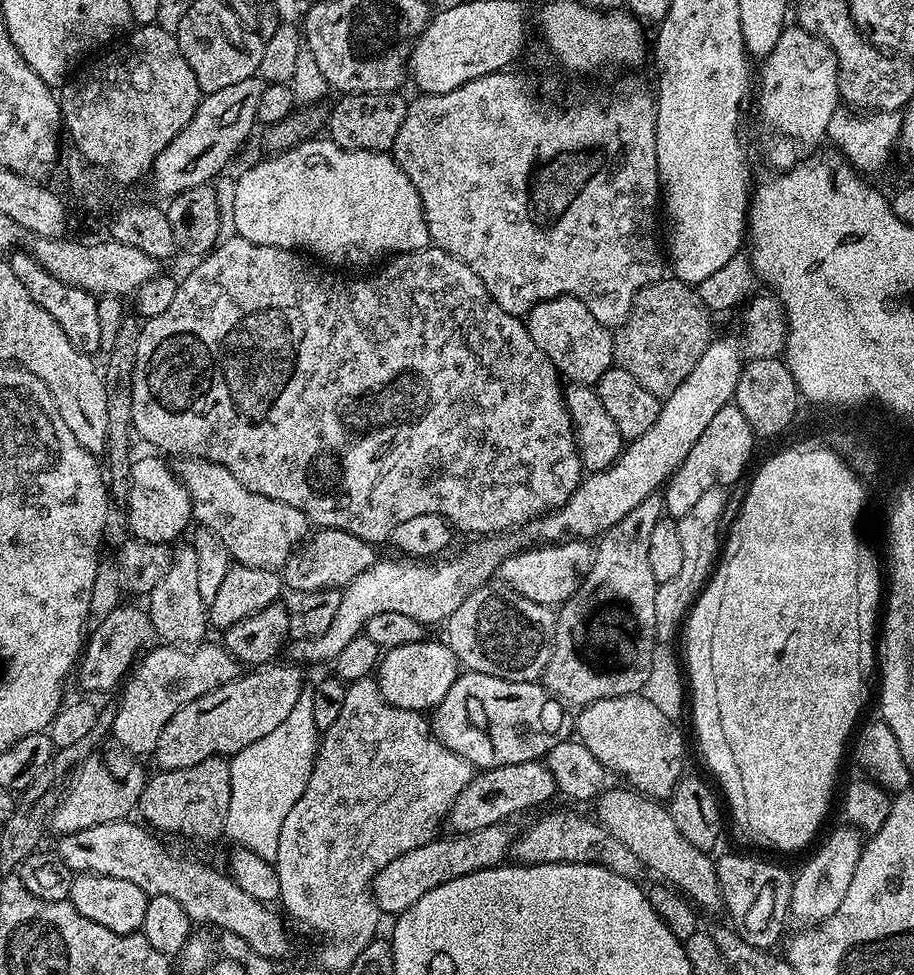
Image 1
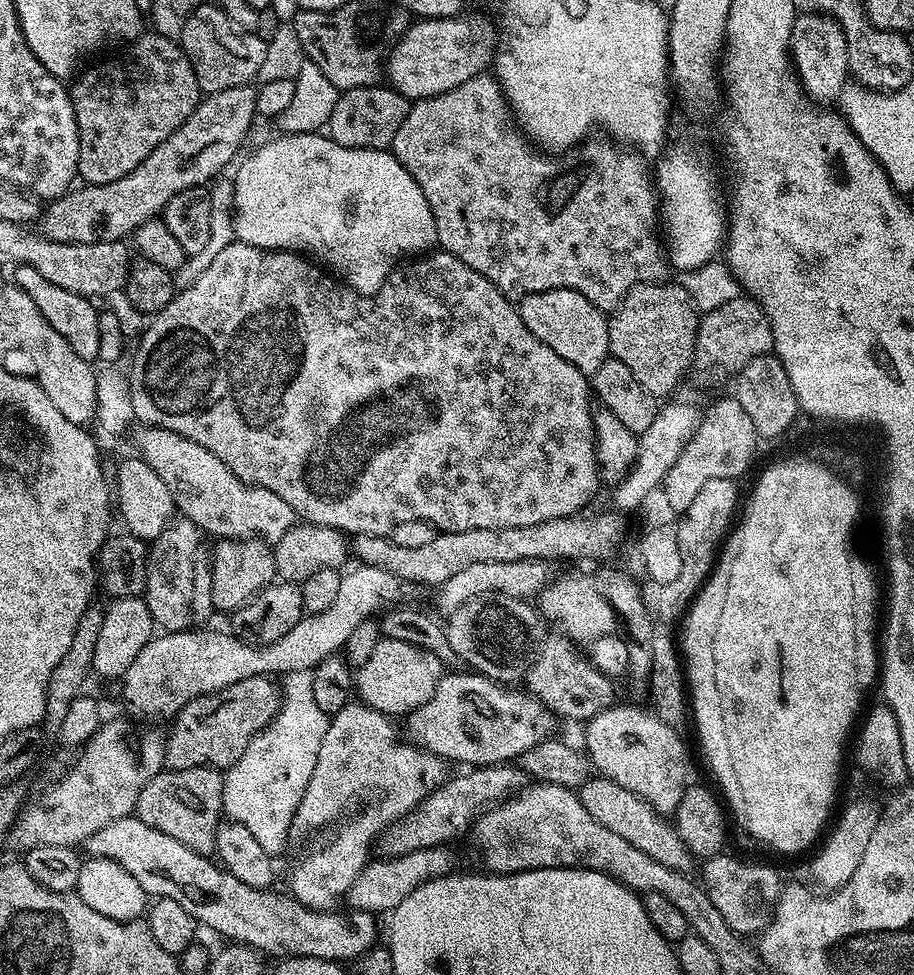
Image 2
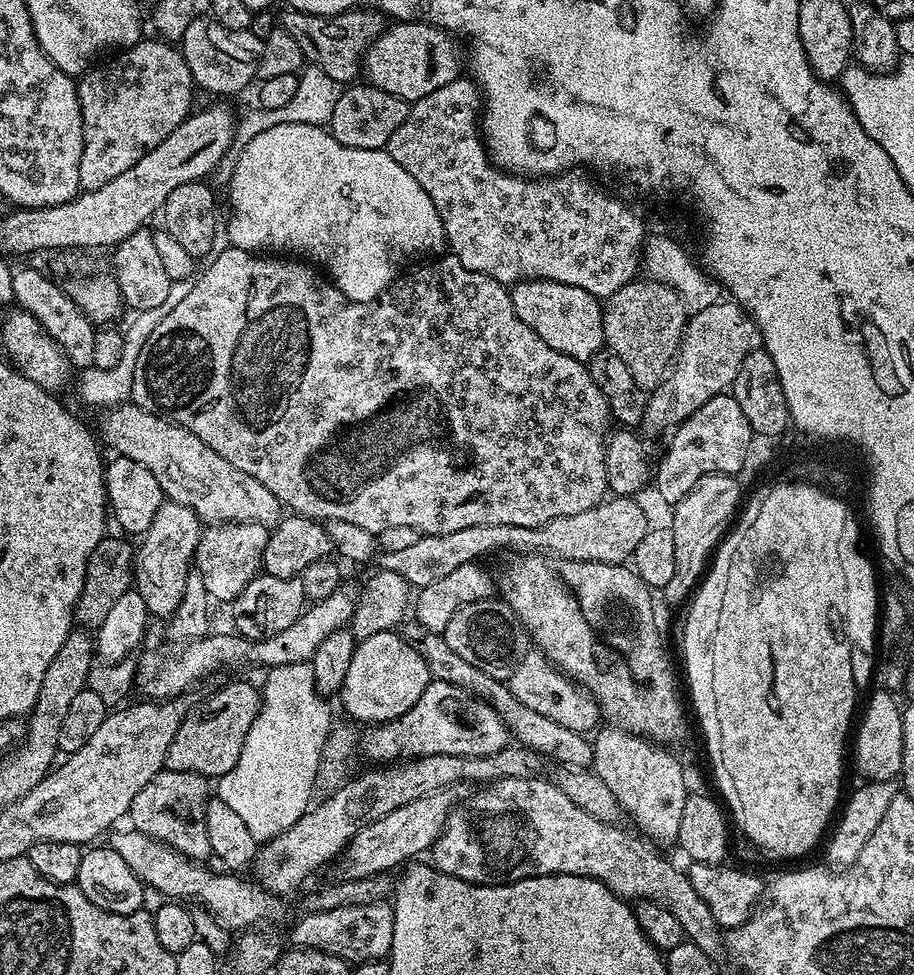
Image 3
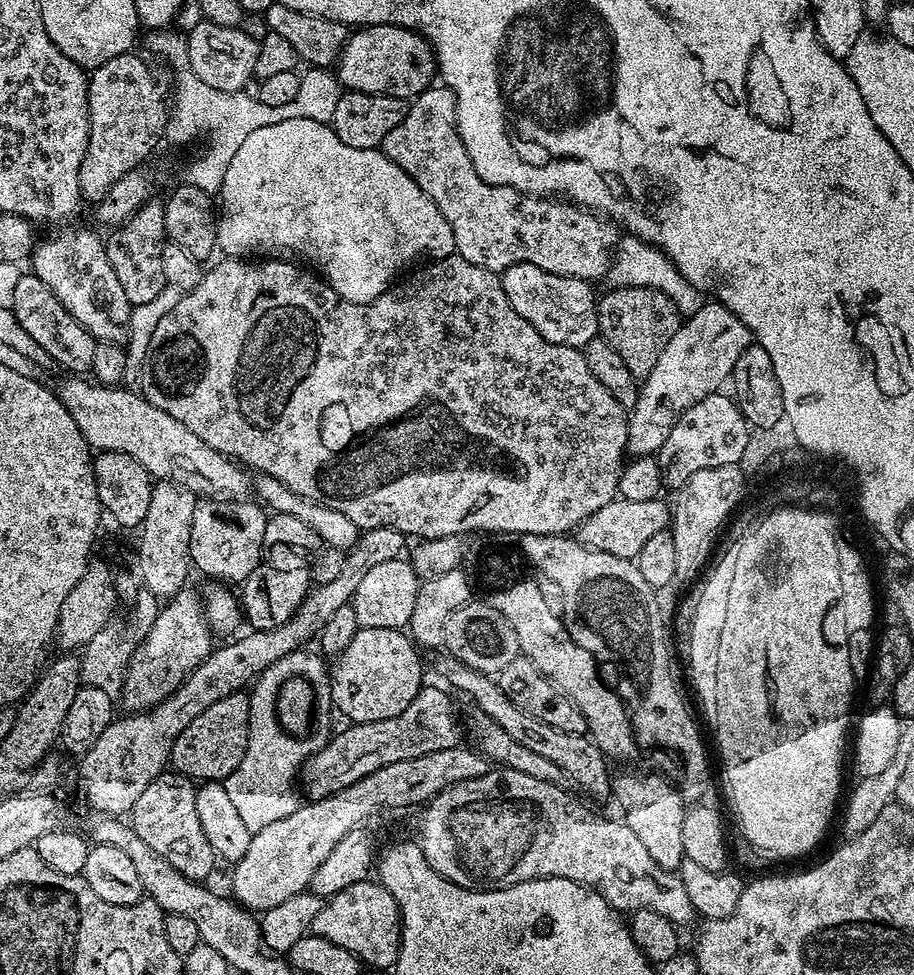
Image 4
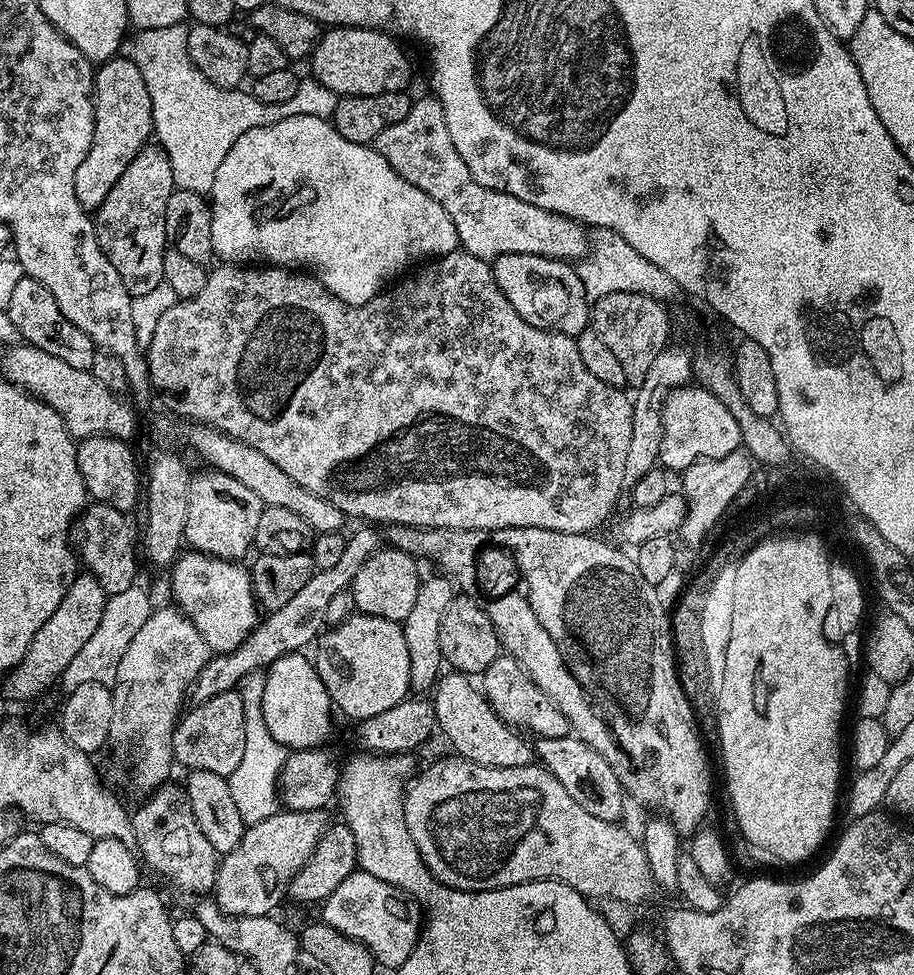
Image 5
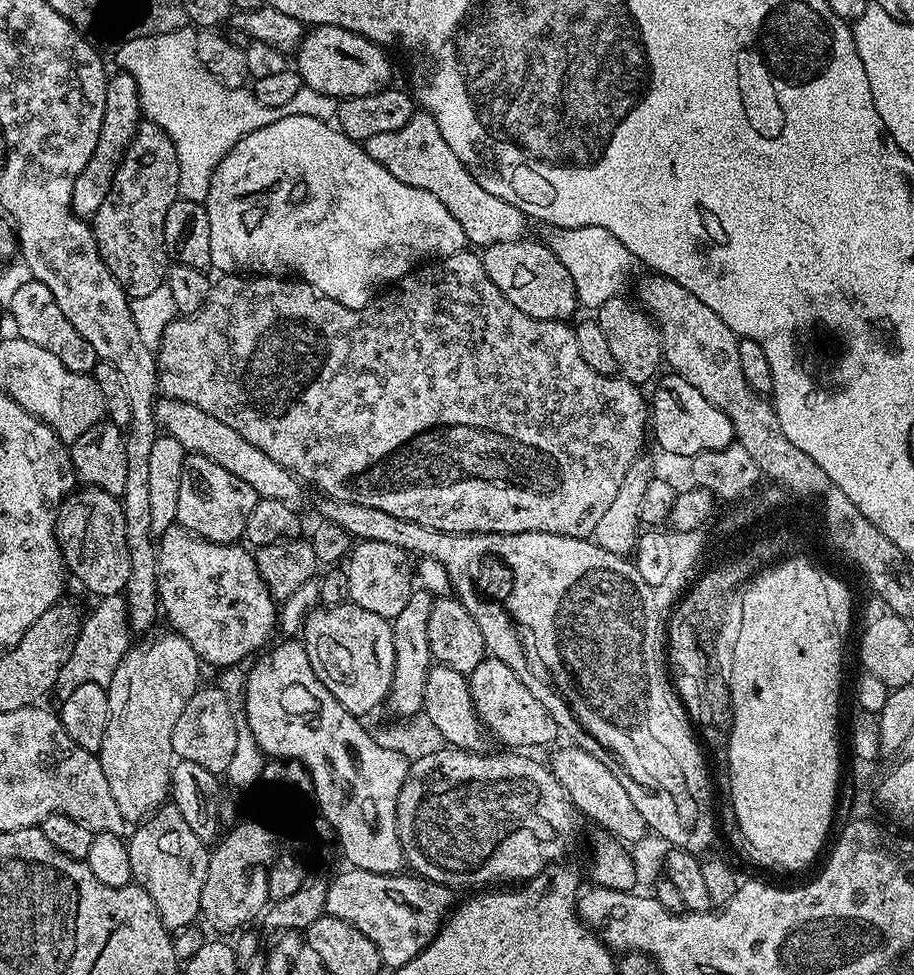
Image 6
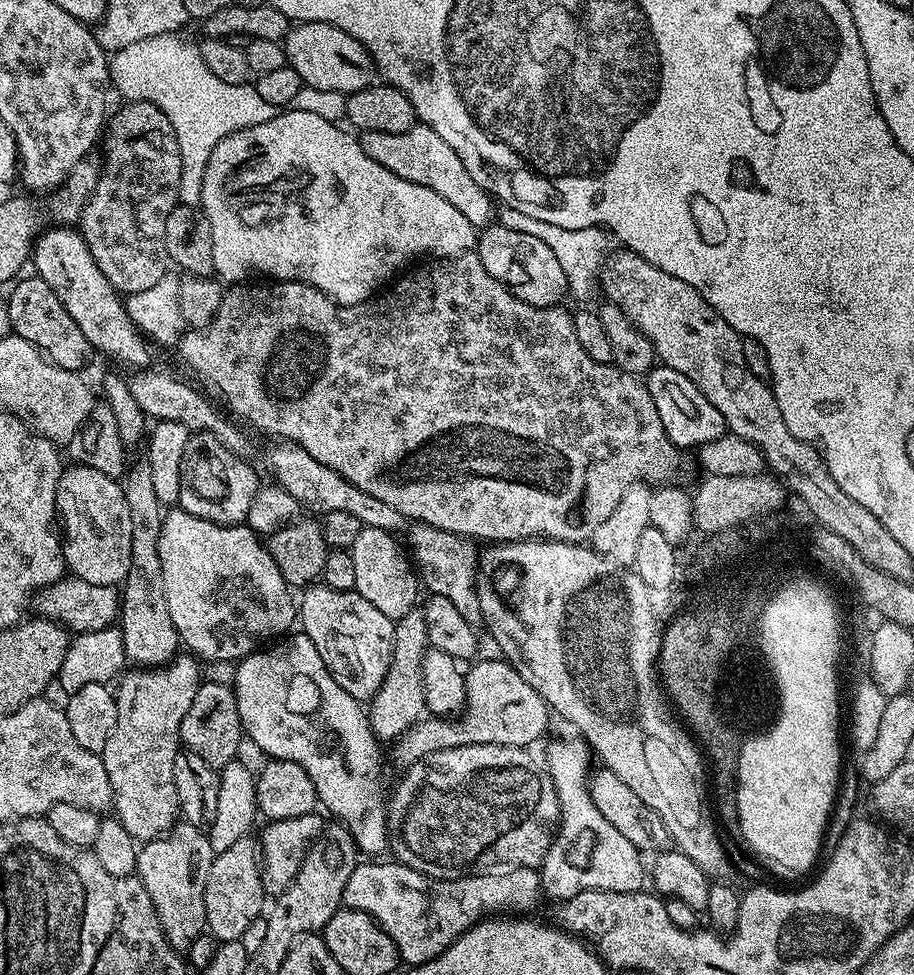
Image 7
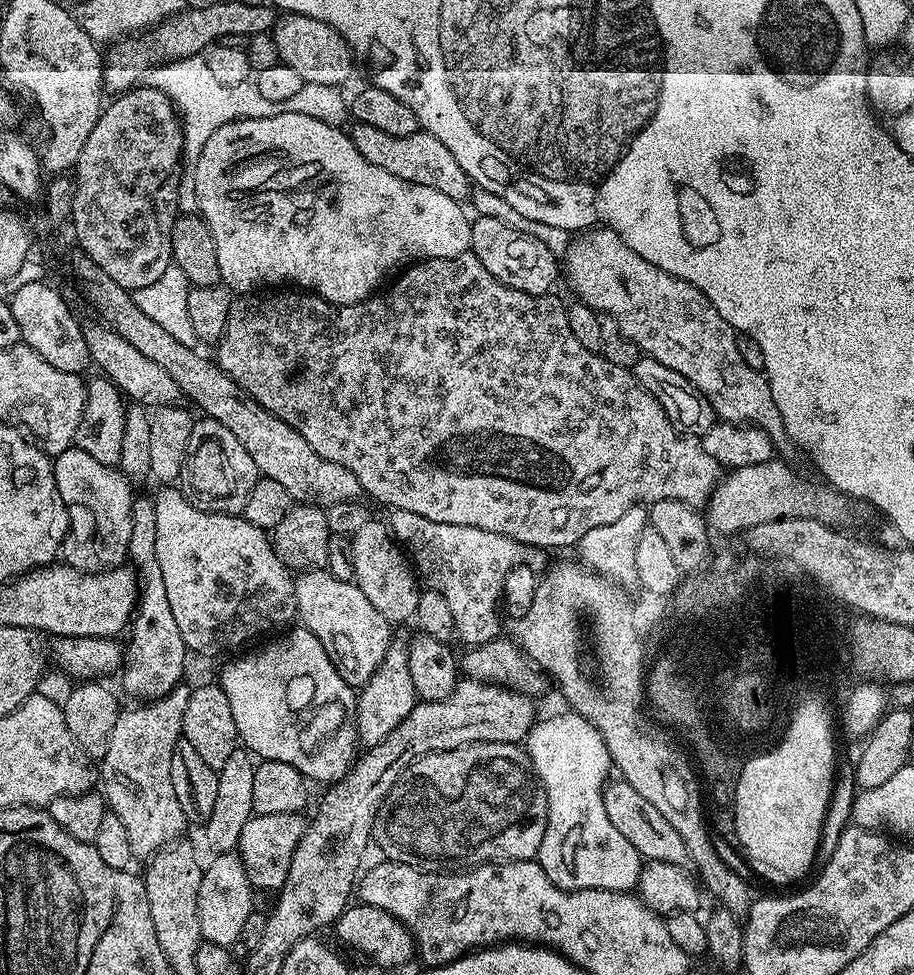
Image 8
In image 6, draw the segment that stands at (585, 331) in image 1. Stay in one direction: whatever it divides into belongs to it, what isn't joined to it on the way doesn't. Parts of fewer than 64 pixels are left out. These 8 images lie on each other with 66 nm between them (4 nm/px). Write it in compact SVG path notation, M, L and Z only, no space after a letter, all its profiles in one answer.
M521 238L510 242L489 244L483 249L482 259L490 282L518 306L530 318L535 320L571 321L578 312L578 301L574 290L574 278L570 278L566 266L549 250L547 243Z

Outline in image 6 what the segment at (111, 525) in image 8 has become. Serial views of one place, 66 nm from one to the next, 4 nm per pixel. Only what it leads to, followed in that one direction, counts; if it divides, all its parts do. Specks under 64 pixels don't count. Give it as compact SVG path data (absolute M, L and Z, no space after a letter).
M86 486L65 497L56 517L56 541L59 543L67 571L96 598L122 594L129 584L130 552L126 543L126 518L119 497L112 496L101 488Z

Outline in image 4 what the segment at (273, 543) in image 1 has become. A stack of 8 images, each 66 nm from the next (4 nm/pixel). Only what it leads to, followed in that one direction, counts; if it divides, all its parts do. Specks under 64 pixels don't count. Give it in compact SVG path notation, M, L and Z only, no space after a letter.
M68 378L61 388L58 388L60 401L66 406L70 418L78 422L78 430L86 438L88 447L100 452L117 452L130 454L134 462L142 462L148 475L160 482L177 484L185 488L197 498L244 498L250 492L250 480L247 480L245 469L239 463L233 462L220 452L215 452L198 434L186 430L178 418L170 418L166 410L158 410L158 406L150 406L146 398L139 391L127 392L124 386L107 386L93 382L88 378Z

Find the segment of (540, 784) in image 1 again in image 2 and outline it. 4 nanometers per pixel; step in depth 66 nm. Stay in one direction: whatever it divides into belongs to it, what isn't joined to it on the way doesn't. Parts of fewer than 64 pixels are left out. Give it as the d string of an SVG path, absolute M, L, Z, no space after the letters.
M515 763L486 764L473 767L465 776L445 779L434 792L428 793L424 801L401 820L393 822L378 837L378 848L385 857L410 854L423 848L439 848L451 845L459 832L467 833L474 821L493 806L515 796L525 787L524 771Z

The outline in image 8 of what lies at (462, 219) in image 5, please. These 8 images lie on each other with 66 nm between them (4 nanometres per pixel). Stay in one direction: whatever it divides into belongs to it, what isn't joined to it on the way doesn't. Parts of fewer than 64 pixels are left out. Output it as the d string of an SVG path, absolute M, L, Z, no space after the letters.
M356 122L351 125L350 135L354 146L358 146L358 154L362 154L366 162L382 166L386 174L394 174L394 178L414 182L418 186L430 186L430 190L442 190L442 194L461 202L469 199L470 181L467 174L462 166L458 166L454 154L450 154L450 150L446 150L446 146L442 146L434 134L421 130L406 138L394 138L394 134L386 134L375 126Z

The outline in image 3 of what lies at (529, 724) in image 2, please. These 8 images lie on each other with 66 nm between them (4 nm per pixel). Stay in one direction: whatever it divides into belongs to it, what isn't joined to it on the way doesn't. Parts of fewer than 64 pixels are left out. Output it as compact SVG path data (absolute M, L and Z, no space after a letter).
M434 679L406 714L369 727L365 732L368 733L362 736L362 752L364 748L370 759L382 760L378 762L407 762L434 754L485 756L498 754L510 744L508 727L485 700L462 686Z

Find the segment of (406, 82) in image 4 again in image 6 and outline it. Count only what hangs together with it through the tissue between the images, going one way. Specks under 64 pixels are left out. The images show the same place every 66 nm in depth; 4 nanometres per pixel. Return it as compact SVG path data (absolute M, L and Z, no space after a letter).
M318 24L305 31L304 41L294 53L294 64L304 79L305 88L337 98L361 96L381 92L393 83L392 60L384 52L387 52L385 45L367 40L362 34Z

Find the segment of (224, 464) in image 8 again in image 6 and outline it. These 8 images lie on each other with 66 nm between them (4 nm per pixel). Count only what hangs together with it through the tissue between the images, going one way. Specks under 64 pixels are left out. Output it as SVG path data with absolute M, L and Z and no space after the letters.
M188 454L184 458L184 473L180 479L176 524L206 540L235 544L244 536L246 522L250 522L250 514L254 514L257 499L250 482L244 482L206 456Z

